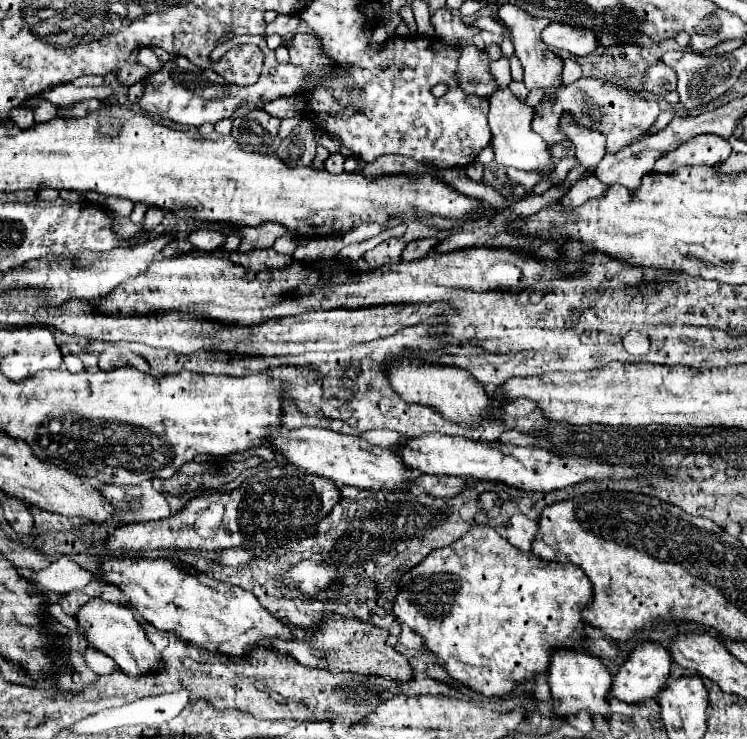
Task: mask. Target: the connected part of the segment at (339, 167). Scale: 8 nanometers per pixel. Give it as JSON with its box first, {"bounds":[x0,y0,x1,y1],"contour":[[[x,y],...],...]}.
{"bounds":[325,153,343,173],"contour":[[[335,153],[335,155],[329,155],[329,159],[325,161],[325,169],[329,169],[329,173],[341,173],[343,171],[343,155],[341,153]]]}

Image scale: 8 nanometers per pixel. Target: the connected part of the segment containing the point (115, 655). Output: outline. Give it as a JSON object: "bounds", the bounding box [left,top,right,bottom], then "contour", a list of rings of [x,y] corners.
{"bounds":[77,599,163,677],"contour":[[[95,599],[81,607],[77,621],[85,629],[87,641],[93,643],[95,649],[99,649],[107,657],[111,657],[121,667],[123,673],[127,673],[131,677],[141,677],[141,675],[153,675],[153,673],[163,671],[161,655],[155,651],[153,643],[147,639],[145,629],[137,623],[133,609]]]}

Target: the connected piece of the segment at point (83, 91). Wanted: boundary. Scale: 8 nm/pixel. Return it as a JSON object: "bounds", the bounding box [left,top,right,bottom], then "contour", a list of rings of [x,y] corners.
{"bounds":[43,85,113,105],"contour":[[[57,85],[53,89],[47,89],[43,93],[43,97],[47,101],[51,101],[53,105],[73,105],[77,101],[83,101],[83,99],[89,99],[89,97],[95,97],[99,101],[105,101],[109,95],[113,95],[113,89],[111,87],[73,87],[73,85]]]}

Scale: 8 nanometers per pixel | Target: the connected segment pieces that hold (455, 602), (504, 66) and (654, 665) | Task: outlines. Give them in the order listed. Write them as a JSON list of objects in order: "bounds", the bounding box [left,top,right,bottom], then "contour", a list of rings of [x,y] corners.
[{"bounds":[393,525,593,697],"contour":[[[475,525],[469,529],[469,533],[465,537],[461,537],[459,541],[455,541],[453,545],[449,547],[443,547],[443,549],[435,549],[433,553],[429,553],[429,557],[425,557],[417,567],[413,567],[411,571],[407,571],[403,577],[401,577],[401,585],[399,585],[399,593],[397,593],[397,599],[393,603],[393,613],[395,617],[411,627],[415,633],[419,633],[423,639],[425,639],[425,645],[431,653],[435,653],[441,661],[443,661],[443,667],[447,669],[447,673],[471,687],[475,693],[479,695],[485,695],[485,697],[507,697],[519,683],[527,683],[527,681],[535,681],[537,675],[541,673],[547,673],[549,669],[549,663],[551,663],[551,655],[557,651],[557,649],[579,649],[583,647],[587,635],[585,635],[585,621],[581,617],[581,611],[589,607],[589,601],[593,601],[593,589],[591,589],[591,581],[585,577],[585,573],[577,567],[577,565],[559,565],[559,563],[553,563],[553,561],[543,561],[539,557],[535,557],[533,553],[523,553],[519,551],[517,547],[513,547],[507,539],[503,539],[493,527],[489,525]]]},{"bounds":[489,57,511,89],"contour":[[[502,57],[496,62],[492,62],[489,65],[489,71],[493,75],[493,79],[497,81],[499,89],[508,87],[511,83],[510,65],[506,57]]]},{"bounds":[611,641,671,705],"contour":[[[645,641],[643,645],[639,645],[629,655],[629,659],[623,663],[619,673],[613,677],[611,695],[615,699],[623,701],[623,703],[629,703],[629,705],[639,705],[639,703],[645,703],[645,701],[657,701],[659,693],[667,685],[669,669],[671,669],[671,655],[659,643]]]}]

